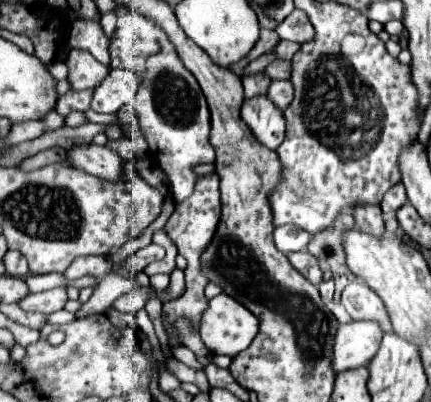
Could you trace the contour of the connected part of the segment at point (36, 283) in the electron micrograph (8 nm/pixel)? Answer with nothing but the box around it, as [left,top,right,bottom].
[31,273,69,291]

